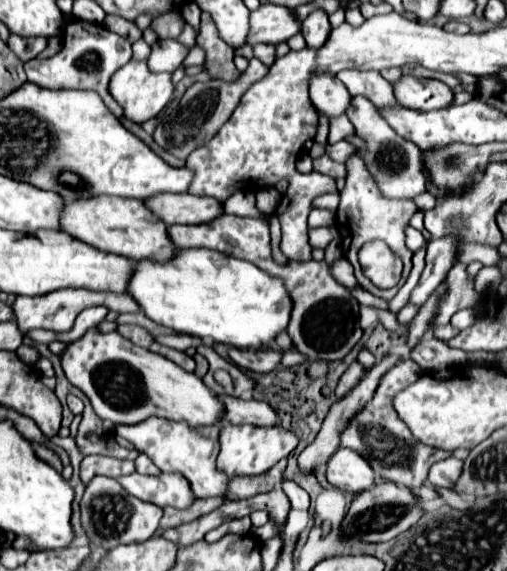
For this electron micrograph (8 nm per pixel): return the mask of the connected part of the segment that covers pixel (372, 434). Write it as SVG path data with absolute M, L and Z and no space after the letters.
M411 359L399 361L395 367L391 367L381 377L375 397L349 419L347 427L341 433L341 441L339 441L339 447L349 447L349 449L355 449L357 453L361 453L375 467L375 473L379 477L385 477L385 479L389 479L401 487L409 487L409 489L421 487L427 481L429 467L435 461L447 459L451 455L449 451L427 447L427 445L421 445L419 441L415 441L415 437L411 435L407 425L395 415L395 409L391 407L395 393L399 393L403 387L411 385L415 381L415 377L419 377L421 373L423 373L421 367Z

